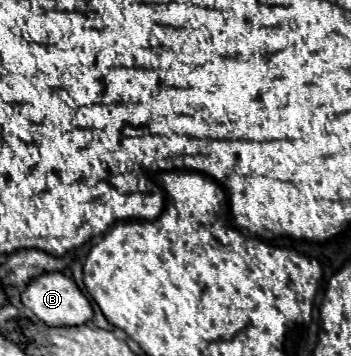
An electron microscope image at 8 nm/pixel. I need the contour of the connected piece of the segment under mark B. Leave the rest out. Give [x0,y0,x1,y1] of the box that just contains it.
[22,273,94,327]

